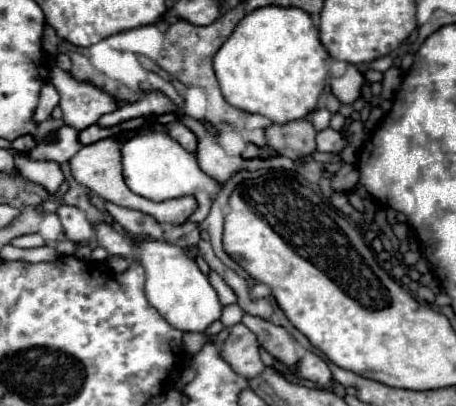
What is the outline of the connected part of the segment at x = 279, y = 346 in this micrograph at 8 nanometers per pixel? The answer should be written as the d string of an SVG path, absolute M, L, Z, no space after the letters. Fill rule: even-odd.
M243 315L243 325L257 335L265 351L269 351L277 361L281 361L289 369L295 369L295 363L299 363L299 355L293 337L283 327L251 315Z

